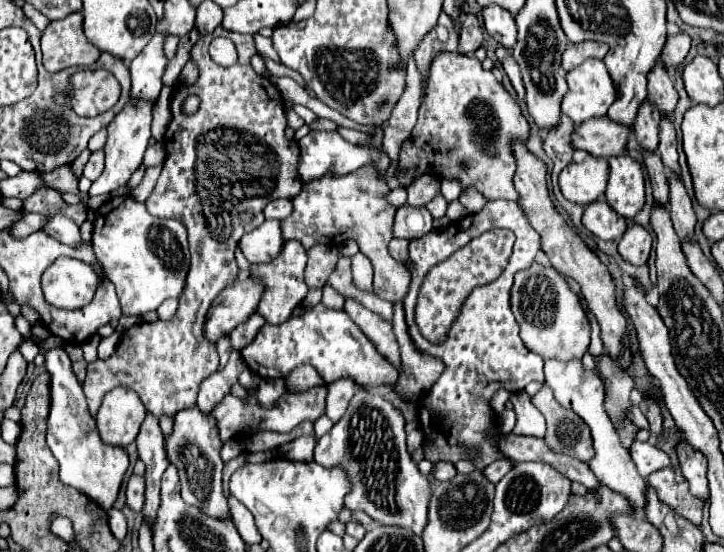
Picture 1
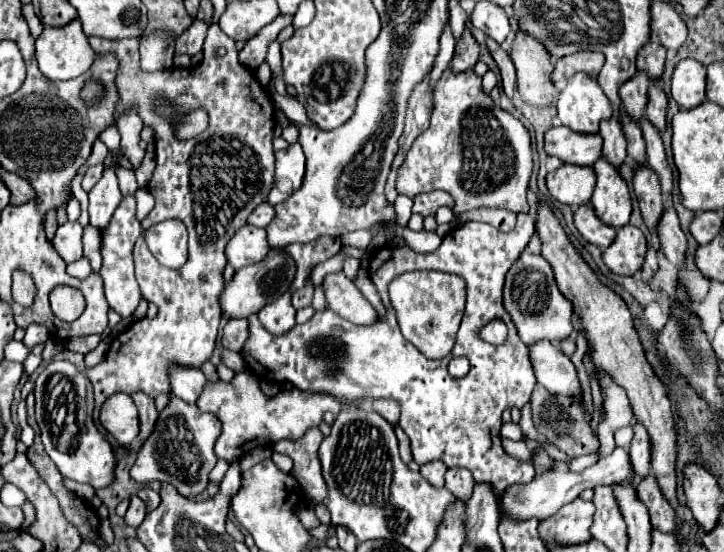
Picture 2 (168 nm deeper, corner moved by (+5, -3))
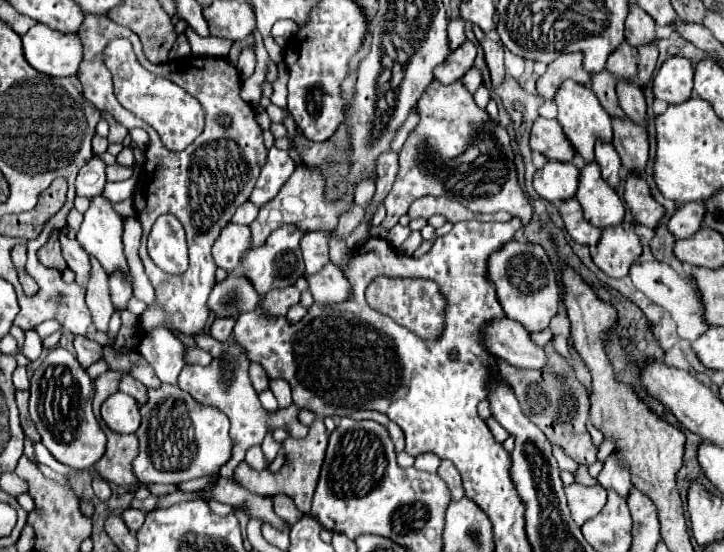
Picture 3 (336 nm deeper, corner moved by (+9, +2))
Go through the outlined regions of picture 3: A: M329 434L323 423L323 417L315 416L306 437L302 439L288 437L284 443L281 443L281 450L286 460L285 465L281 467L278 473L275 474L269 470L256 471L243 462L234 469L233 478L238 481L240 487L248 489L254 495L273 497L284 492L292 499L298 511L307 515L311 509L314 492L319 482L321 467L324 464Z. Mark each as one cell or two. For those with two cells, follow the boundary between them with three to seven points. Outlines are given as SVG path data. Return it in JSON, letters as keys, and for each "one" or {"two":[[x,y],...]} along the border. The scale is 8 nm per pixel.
{"A":"one"}

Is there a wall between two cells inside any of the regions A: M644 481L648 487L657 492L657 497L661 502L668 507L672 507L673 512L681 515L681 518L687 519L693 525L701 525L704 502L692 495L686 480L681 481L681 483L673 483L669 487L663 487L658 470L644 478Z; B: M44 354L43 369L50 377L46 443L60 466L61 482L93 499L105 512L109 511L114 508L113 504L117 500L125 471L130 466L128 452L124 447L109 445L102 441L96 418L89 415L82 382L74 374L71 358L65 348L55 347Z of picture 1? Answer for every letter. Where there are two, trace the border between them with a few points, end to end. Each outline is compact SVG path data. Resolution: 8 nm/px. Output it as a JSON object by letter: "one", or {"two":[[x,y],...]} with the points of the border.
{"A":"one","B":"one"}

